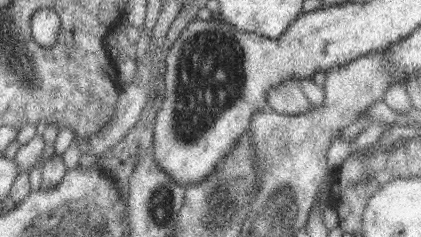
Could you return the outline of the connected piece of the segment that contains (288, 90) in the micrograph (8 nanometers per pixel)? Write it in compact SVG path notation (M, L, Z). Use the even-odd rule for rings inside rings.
M288 80L266 93L266 105L282 115L298 115L310 108L306 96L298 88L298 80Z

